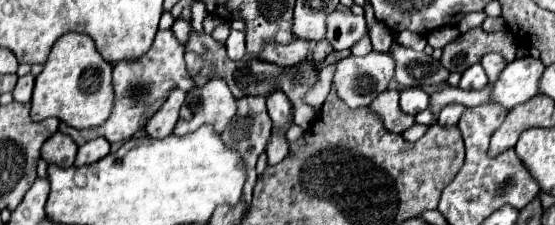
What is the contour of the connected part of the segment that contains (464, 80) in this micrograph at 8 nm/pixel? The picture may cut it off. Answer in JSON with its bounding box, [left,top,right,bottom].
[460,64,488,90]

